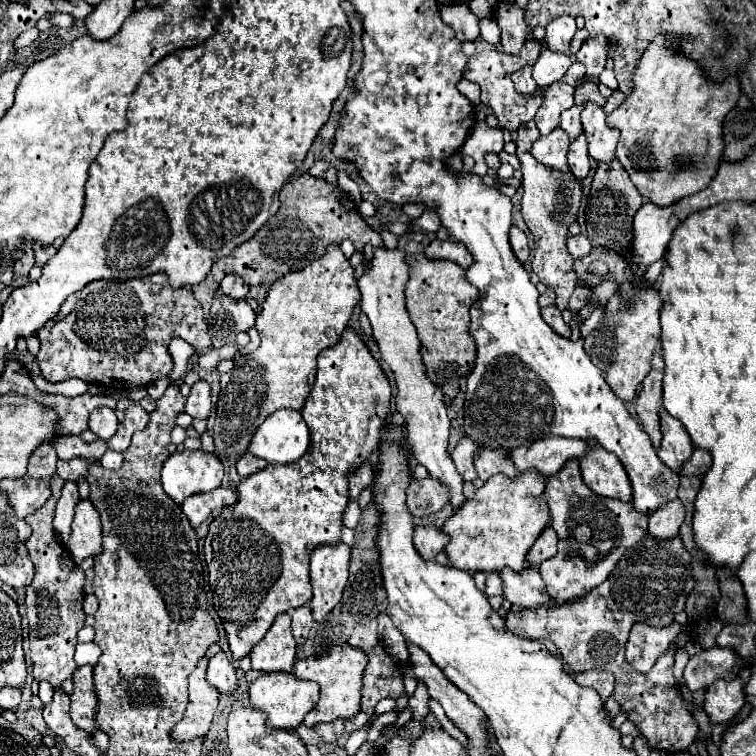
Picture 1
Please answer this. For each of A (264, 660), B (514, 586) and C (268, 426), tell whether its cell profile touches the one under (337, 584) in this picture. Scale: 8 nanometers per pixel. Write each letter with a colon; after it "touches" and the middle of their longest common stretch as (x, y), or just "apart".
A: apart
B: apart
C: apart

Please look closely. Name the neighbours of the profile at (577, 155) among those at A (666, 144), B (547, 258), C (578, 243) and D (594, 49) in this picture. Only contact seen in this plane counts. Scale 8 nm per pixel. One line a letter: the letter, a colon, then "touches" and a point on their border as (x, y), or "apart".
A: apart
B: touches (573, 176)
C: apart
D: apart

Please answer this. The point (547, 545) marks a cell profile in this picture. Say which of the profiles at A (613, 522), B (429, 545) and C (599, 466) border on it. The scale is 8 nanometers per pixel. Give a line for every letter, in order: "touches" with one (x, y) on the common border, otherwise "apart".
A: touches (556, 546)
B: apart
C: apart

